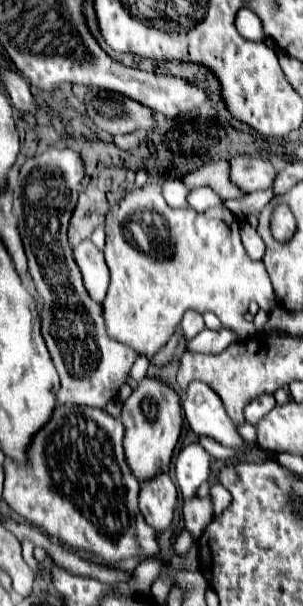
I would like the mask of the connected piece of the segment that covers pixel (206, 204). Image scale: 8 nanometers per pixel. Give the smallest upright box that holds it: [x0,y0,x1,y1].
[187,187,221,213]

